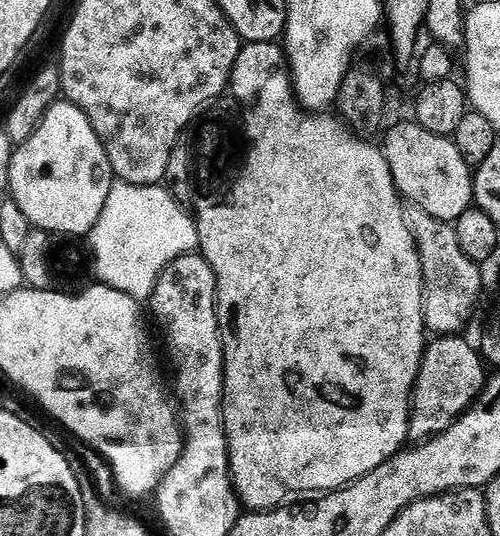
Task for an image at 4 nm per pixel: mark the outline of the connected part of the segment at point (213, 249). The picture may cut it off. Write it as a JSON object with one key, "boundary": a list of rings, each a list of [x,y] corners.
{"boundary":[[[268,43],[243,44],[238,50],[234,70],[230,72],[229,92],[239,101],[241,112],[250,116],[248,127],[254,137],[250,169],[238,185],[238,193],[222,209],[202,209],[198,227],[198,249],[212,267],[218,284],[218,330],[222,336],[224,395],[222,426],[230,456],[230,481],[238,500],[247,510],[269,511],[283,504],[286,489],[290,493],[325,495],[351,485],[364,475],[376,471],[388,459],[401,453],[410,435],[410,395],[420,371],[422,350],[428,344],[426,320],[422,317],[422,264],[414,240],[402,218],[403,202],[394,186],[392,171],[377,144],[355,137],[330,115],[305,115],[296,102],[290,70],[283,46]]]}

